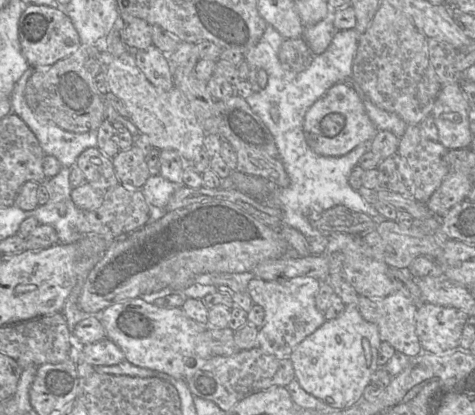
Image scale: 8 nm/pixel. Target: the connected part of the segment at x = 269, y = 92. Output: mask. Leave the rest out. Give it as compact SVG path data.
M267 25L259 42L245 54L249 66L262 68L268 74L267 86L259 92L253 92L245 100L273 135L290 179L290 184L286 188L278 189L271 194L269 202L280 209L282 225L286 224L297 229L307 238L325 235L307 220L309 207L313 203L319 204L324 210L335 206L346 206L368 214L377 223L386 220L373 207L364 189L361 193L349 184L351 171L359 164L362 155L371 150L371 140L362 143L344 156L321 156L308 146L303 132L307 110L333 85L351 77L352 64L361 35L356 28L336 30L326 50L315 55L310 66L299 73L289 72L282 67L278 53L283 36L271 25Z

